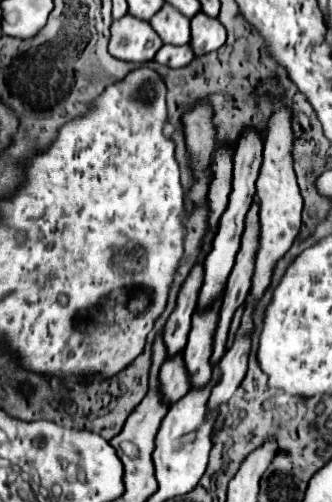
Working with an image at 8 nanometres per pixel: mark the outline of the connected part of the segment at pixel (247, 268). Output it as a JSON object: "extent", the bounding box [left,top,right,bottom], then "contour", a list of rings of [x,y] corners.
{"extent":[210,200,260,364],"contour":[[[254,200],[248,214],[246,214],[240,250],[236,254],[234,268],[232,268],[228,282],[226,282],[226,292],[224,292],[222,310],[220,310],[220,322],[218,322],[216,336],[214,336],[214,354],[210,358],[212,364],[216,364],[222,358],[222,354],[226,352],[224,344],[228,338],[230,320],[232,320],[236,308],[244,304],[244,300],[250,292],[250,286],[252,286],[254,260],[256,260],[256,252],[258,252],[258,228],[260,228],[258,212],[260,212],[260,206],[258,206],[258,200]]]}

